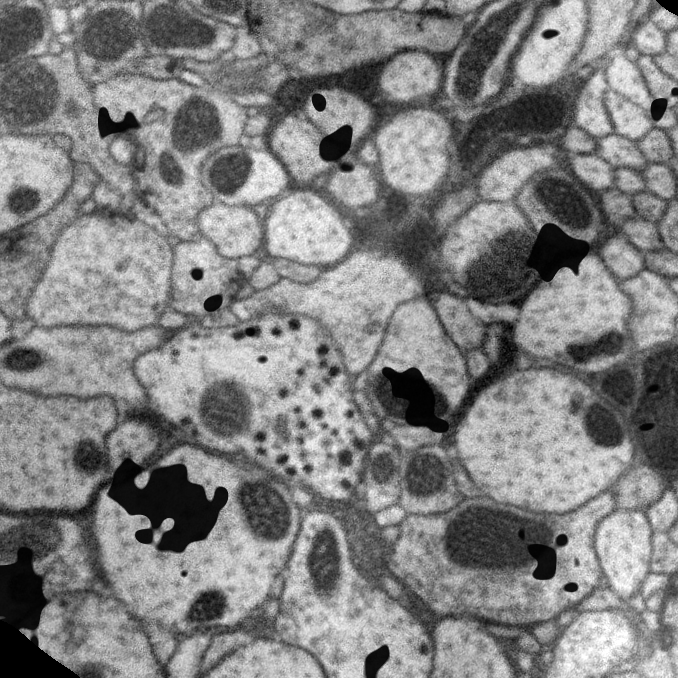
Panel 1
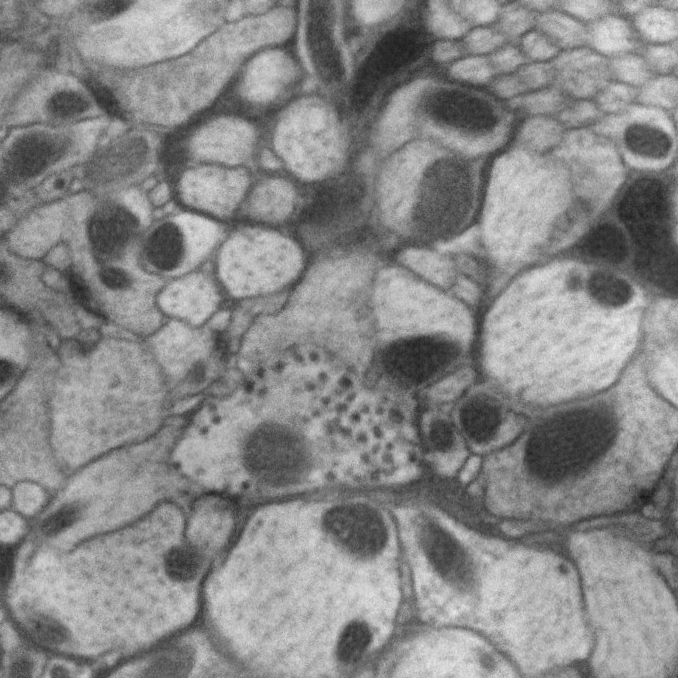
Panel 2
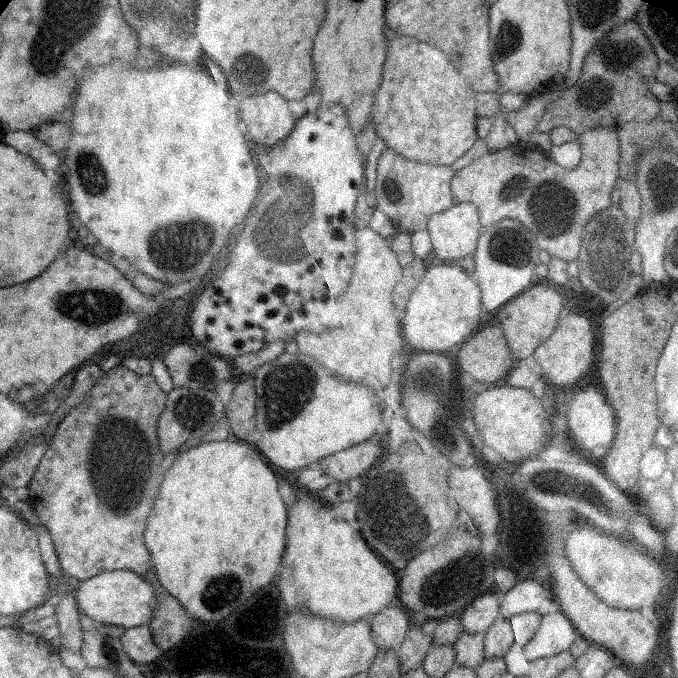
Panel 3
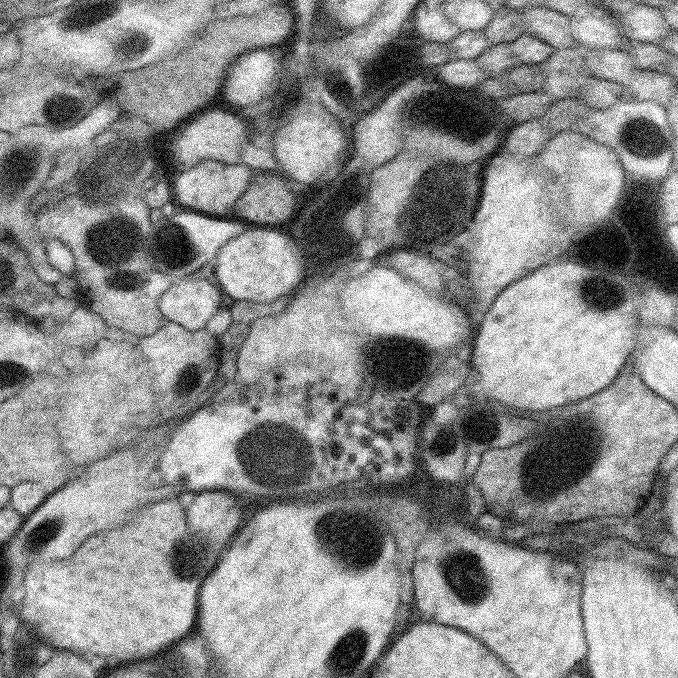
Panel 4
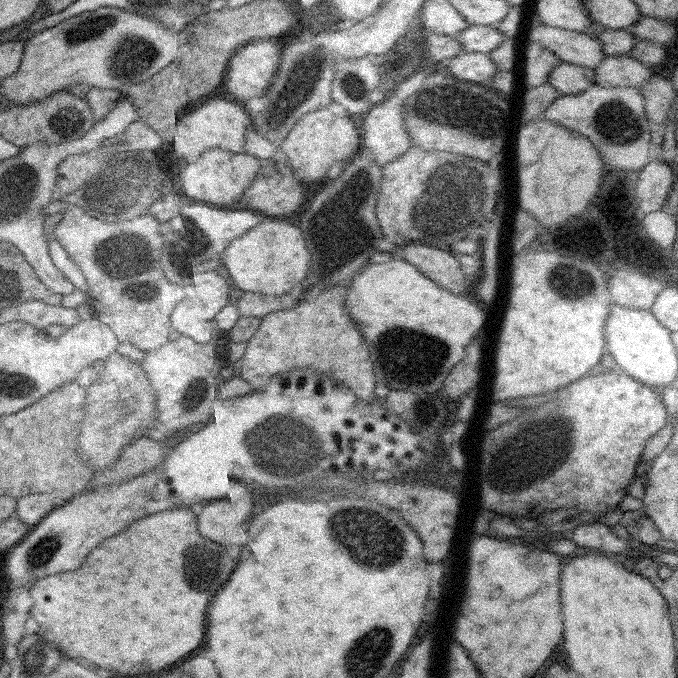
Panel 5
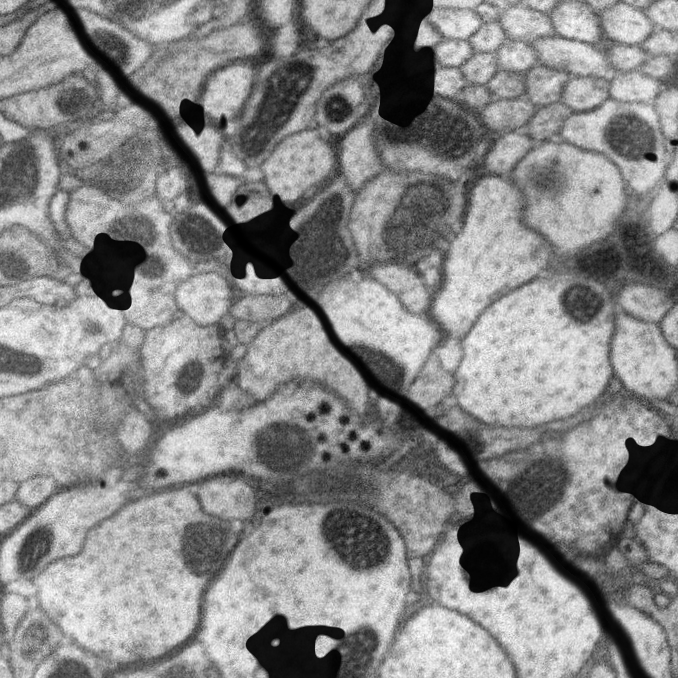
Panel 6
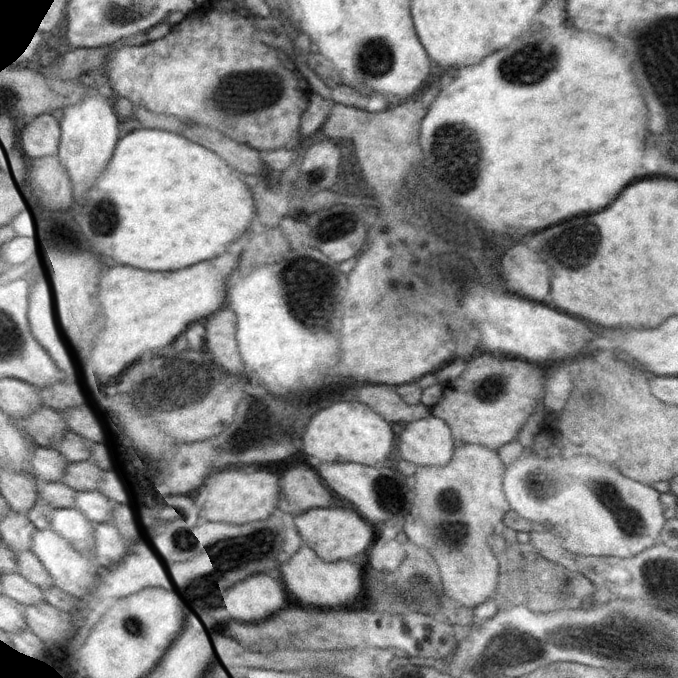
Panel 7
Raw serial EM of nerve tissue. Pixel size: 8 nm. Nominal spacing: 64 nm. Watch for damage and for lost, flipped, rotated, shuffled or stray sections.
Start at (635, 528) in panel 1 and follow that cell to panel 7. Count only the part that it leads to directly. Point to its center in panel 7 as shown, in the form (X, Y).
(89, 128)

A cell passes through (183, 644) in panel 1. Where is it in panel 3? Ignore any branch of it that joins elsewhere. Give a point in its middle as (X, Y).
(23, 141)

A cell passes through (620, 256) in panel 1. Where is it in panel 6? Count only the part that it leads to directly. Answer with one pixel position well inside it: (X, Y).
(503, 157)

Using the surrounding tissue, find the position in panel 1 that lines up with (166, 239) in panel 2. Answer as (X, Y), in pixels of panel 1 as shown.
(237, 167)

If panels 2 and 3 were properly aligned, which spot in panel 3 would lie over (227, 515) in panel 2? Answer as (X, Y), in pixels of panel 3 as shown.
(261, 132)

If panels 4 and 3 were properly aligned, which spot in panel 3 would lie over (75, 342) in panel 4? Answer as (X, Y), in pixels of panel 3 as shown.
(490, 115)

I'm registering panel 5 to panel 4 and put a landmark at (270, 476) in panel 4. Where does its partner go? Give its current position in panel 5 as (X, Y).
(279, 467)

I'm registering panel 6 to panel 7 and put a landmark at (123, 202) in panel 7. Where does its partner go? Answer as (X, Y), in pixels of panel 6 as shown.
(570, 328)

